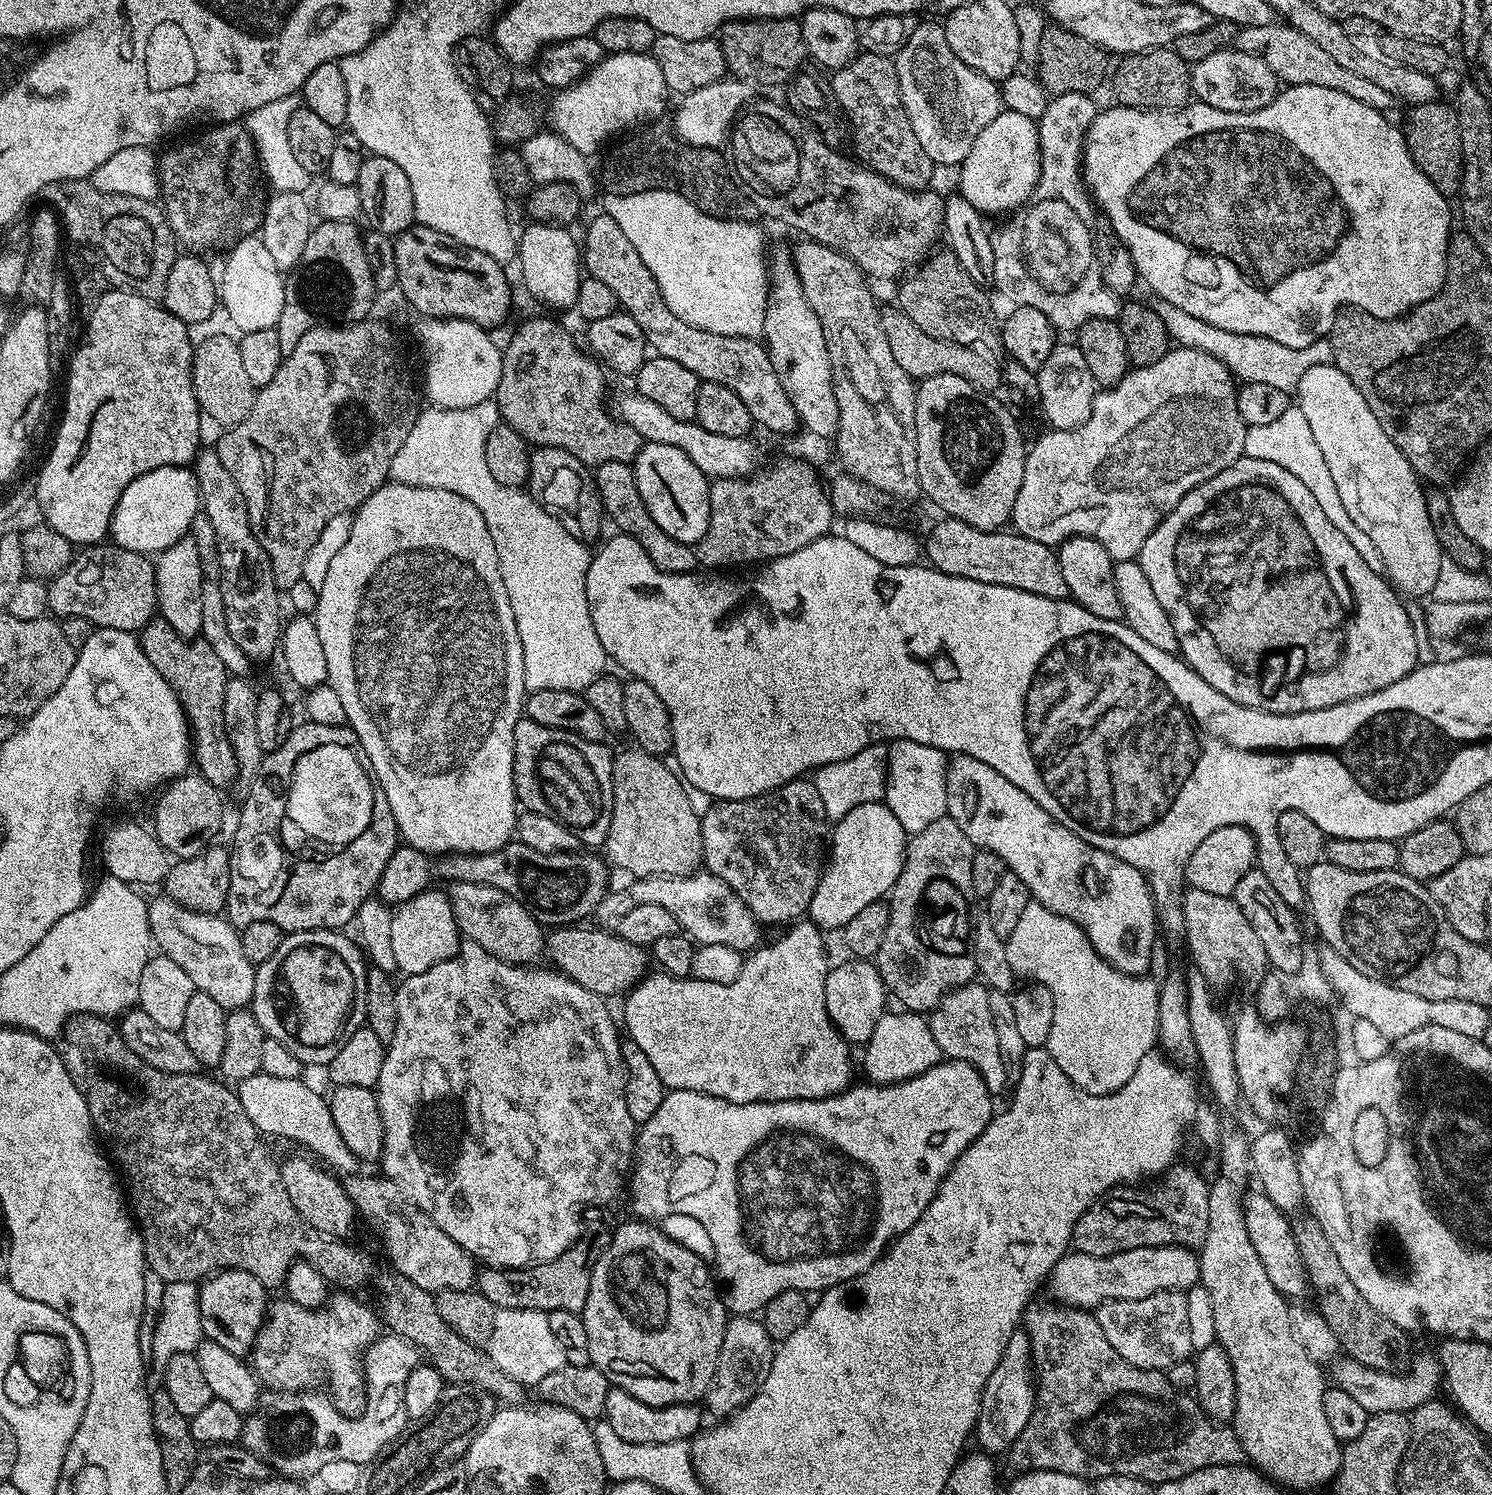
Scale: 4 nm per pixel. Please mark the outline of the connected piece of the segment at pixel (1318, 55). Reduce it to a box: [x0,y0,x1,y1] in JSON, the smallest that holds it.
[1234,22,1394,113]

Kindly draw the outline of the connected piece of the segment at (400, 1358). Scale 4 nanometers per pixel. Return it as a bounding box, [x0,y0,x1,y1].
[242,1335,422,1478]

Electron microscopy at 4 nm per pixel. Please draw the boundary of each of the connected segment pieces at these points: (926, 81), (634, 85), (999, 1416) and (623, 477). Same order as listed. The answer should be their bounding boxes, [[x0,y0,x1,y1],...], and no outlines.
[[894,23,1002,165],[546,52,669,154],[974,1334,1037,1453],[594,462,698,576]]

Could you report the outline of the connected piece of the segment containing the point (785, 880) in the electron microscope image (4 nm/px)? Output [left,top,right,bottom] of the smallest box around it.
[700,778,830,926]

